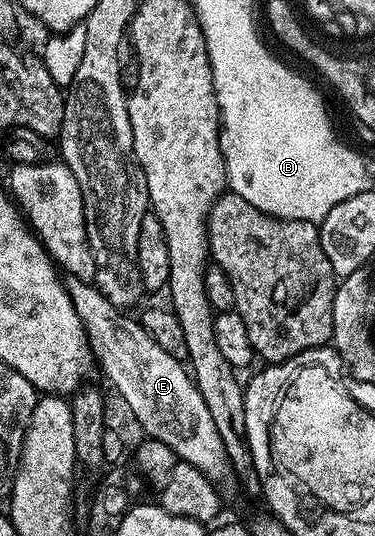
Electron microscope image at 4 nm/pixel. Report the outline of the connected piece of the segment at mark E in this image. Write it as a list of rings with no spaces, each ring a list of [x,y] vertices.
[[[67,278],[65,284],[76,313],[80,313],[100,371],[102,367],[119,397],[126,402],[127,409],[134,414],[135,421],[146,430],[145,434],[168,445],[175,460],[200,469],[200,473],[219,488],[233,488],[236,480],[224,441],[220,441],[212,413],[208,413],[208,405],[204,405],[204,397],[200,397],[200,389],[194,384],[187,364],[160,349],[141,322],[130,316],[133,314],[112,305],[93,282]]]

